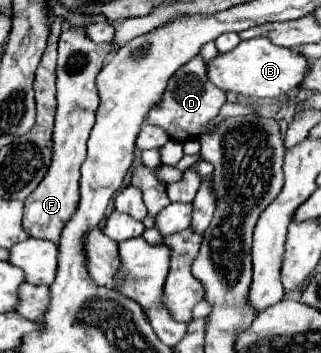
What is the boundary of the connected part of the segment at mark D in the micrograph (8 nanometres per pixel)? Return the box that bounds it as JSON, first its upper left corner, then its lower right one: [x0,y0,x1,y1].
[148,57,226,143]

